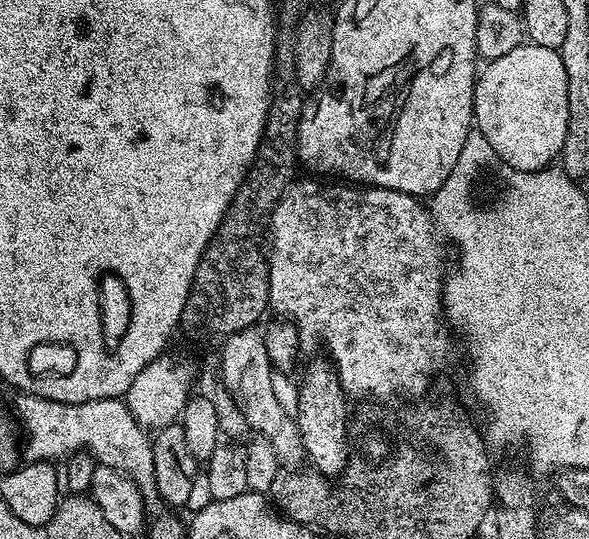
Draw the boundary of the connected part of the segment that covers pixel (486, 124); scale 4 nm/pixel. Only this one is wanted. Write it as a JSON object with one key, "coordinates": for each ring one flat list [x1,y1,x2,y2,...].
{"coordinates":[[524,43,501,58,488,62,480,70,474,89,474,113,477,131,485,135,496,158,506,168,534,173,548,168,564,147,568,126,568,75,558,50]]}

